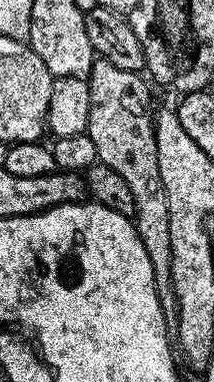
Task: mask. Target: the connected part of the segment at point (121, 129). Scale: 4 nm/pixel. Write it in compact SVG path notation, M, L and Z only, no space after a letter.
M97 58L89 77L91 101L86 132L89 138L93 138L93 146L97 146L99 163L109 166L109 170L117 170L133 193L133 200L137 202L133 217L135 229L145 246L145 254L149 254L149 262L153 262L153 278L163 317L168 325L175 326L179 321L179 307L171 277L173 242L169 238L169 202L161 182L161 166L157 162L151 92L147 89L148 81L143 81L143 78L138 72L121 70L121 66L113 66L113 62Z

